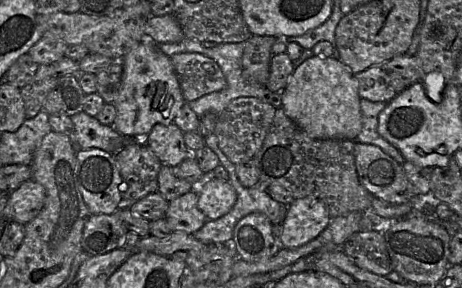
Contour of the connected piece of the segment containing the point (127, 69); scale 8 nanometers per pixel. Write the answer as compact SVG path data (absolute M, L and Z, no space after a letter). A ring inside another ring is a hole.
M147 40L130 50L121 60L123 73L118 96L113 102L116 118L113 128L124 137L144 137L157 124L173 124L186 103L169 56Z

